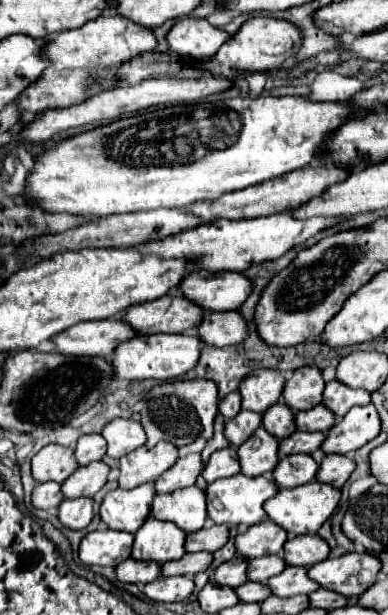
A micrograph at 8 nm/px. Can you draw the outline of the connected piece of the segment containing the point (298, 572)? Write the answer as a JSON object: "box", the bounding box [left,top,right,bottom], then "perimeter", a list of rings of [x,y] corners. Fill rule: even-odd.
{"box":[268,567,320,597],"perimeter":[[[286,567],[280,575],[268,579],[268,585],[278,597],[294,597],[300,593],[308,595],[320,587],[308,577],[308,567]]]}

